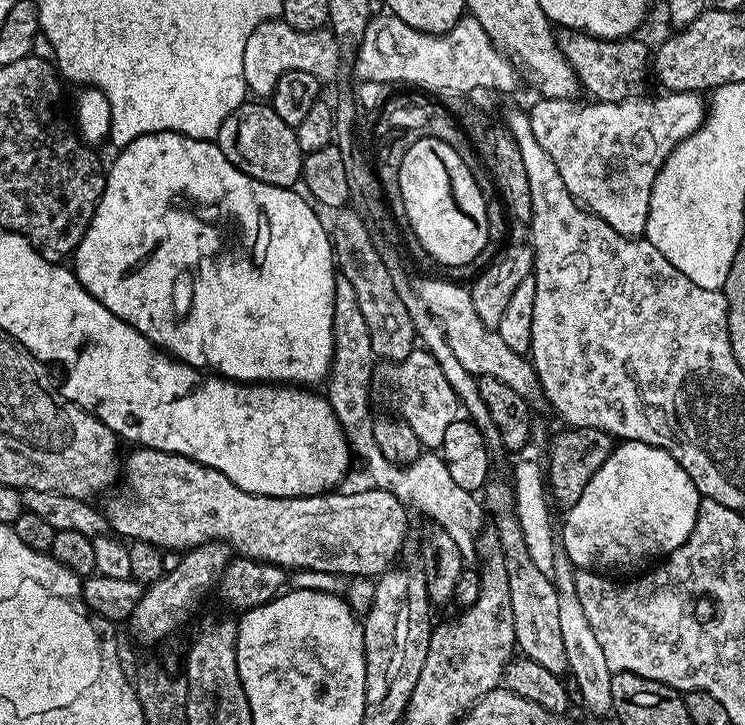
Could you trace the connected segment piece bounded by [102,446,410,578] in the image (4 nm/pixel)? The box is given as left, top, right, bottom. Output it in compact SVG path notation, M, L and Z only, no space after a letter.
M136 446L131 450L133 452L125 460L123 457L122 460L122 479L119 481L119 484L121 483L120 489L109 498L108 505L103 505L102 508L104 517L108 519L109 529L115 535L127 538L129 541L146 540L161 550L187 550L189 548L197 548L200 544L223 542L230 546L233 553L239 554L245 560L265 560L268 564L276 564L285 570L305 568L315 572L329 572L341 578L376 578L395 561L392 559L399 554L400 547L404 544L404 535L408 532L409 510L404 508L398 498L375 486L368 486L365 492L344 493L340 492L341 490L333 490L322 492L319 496L259 496L234 486L234 482L230 482L230 478L226 478L226 474L222 474L205 464L194 462L185 456L179 456L176 452L163 452L162 450L154 450L143 446Z

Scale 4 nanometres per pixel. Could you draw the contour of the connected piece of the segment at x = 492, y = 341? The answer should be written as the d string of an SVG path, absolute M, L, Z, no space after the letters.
M433 278L422 281L420 285L417 283L414 291L428 313L442 326L446 342L450 342L450 350L454 350L458 362L462 362L472 376L498 378L498 382L506 382L510 390L518 390L518 394L525 398L532 398L535 393L537 395L538 381L531 359L525 353L510 350L510 346L502 342L497 329L485 326L482 318L478 318L478 310L474 310L471 291L463 283Z

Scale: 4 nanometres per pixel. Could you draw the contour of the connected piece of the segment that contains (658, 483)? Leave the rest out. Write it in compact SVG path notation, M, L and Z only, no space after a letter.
M625 440L617 443L610 458L606 458L599 470L584 481L584 489L575 504L567 509L568 517L558 536L576 570L601 574L640 574L678 550L678 546L690 538L701 499L690 474L682 470L680 463L669 452L643 444L640 440Z

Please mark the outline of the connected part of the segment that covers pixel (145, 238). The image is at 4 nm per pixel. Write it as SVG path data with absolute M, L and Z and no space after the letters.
M151 132L134 138L134 142L119 149L115 155L116 161L109 168L107 165L104 189L100 201L96 203L92 221L74 253L74 271L85 290L98 298L98 302L102 302L110 314L122 318L122 322L134 326L134 330L141 332L157 348L192 368L241 382L271 382L293 386L316 386L319 380L321 383L331 366L334 344L331 326L334 324L334 292L338 275L332 254L332 237L325 221L324 224L320 221L321 213L299 191L296 193L292 188L270 186L242 174L242 170L235 168L226 154L222 154L219 146L211 140L195 140L183 136L181 132Z

